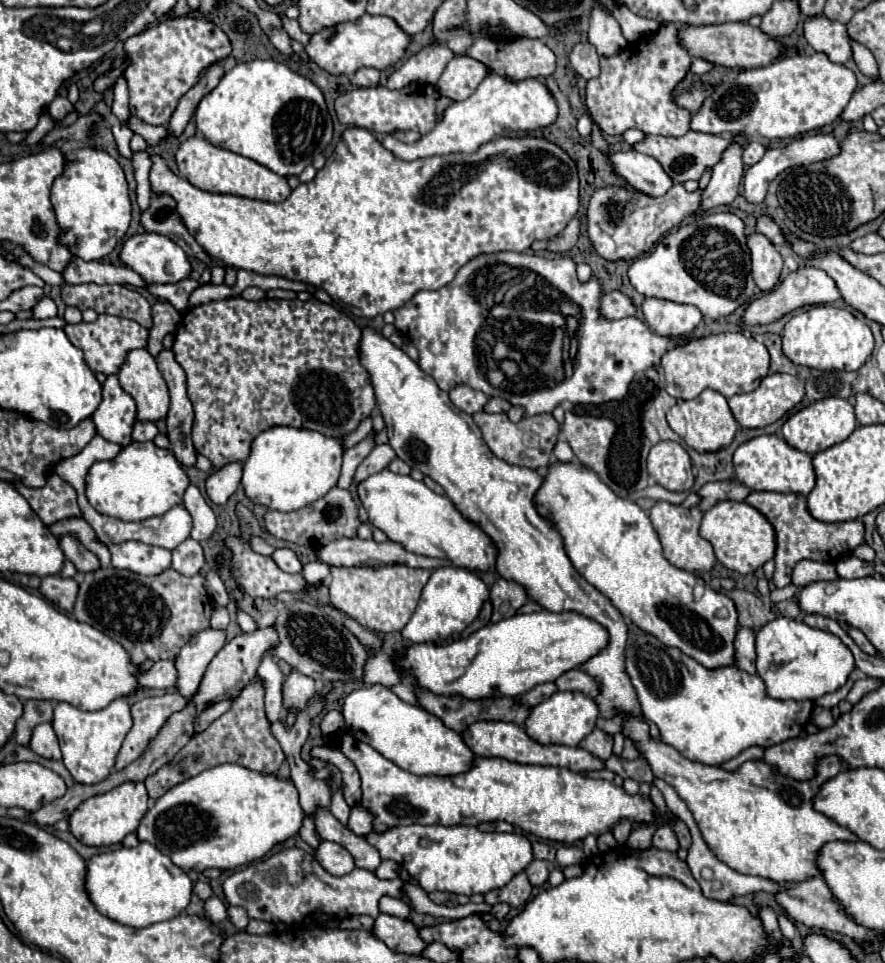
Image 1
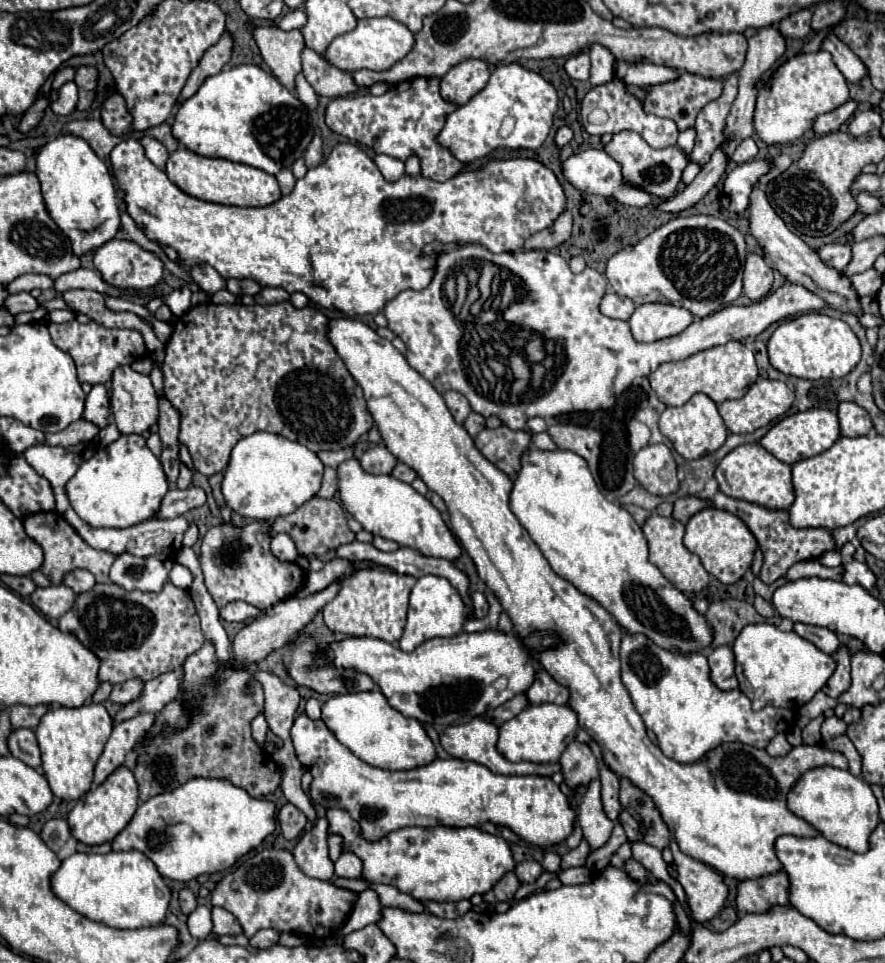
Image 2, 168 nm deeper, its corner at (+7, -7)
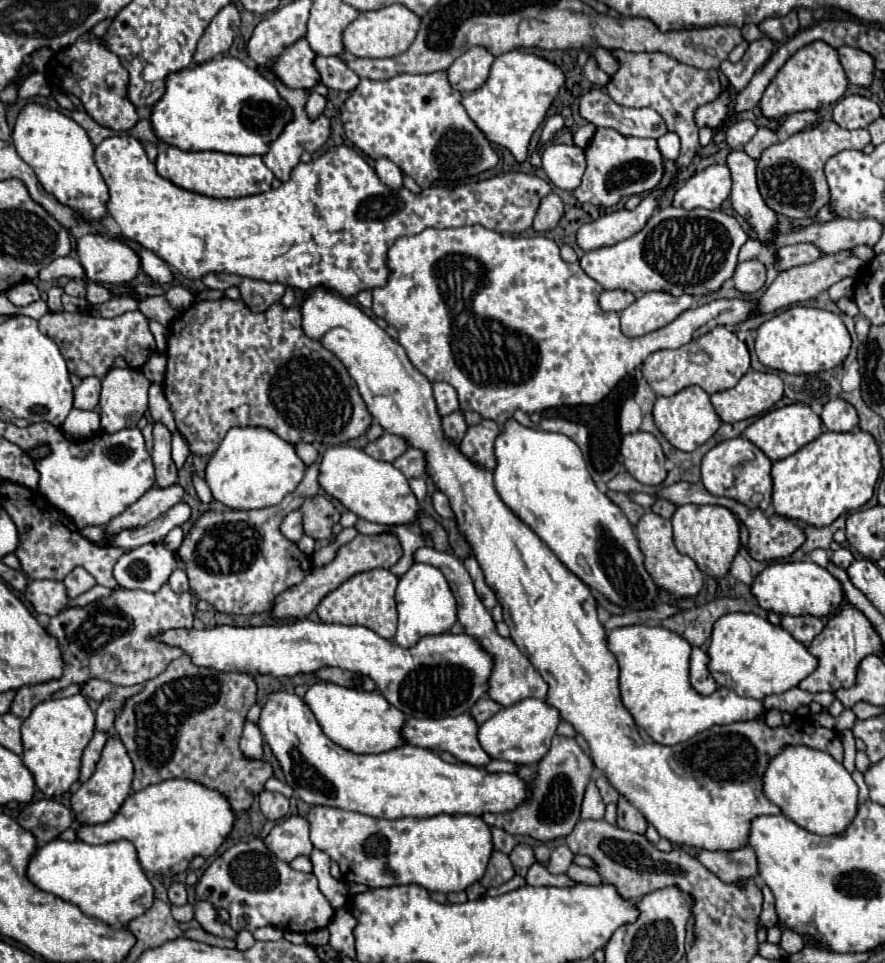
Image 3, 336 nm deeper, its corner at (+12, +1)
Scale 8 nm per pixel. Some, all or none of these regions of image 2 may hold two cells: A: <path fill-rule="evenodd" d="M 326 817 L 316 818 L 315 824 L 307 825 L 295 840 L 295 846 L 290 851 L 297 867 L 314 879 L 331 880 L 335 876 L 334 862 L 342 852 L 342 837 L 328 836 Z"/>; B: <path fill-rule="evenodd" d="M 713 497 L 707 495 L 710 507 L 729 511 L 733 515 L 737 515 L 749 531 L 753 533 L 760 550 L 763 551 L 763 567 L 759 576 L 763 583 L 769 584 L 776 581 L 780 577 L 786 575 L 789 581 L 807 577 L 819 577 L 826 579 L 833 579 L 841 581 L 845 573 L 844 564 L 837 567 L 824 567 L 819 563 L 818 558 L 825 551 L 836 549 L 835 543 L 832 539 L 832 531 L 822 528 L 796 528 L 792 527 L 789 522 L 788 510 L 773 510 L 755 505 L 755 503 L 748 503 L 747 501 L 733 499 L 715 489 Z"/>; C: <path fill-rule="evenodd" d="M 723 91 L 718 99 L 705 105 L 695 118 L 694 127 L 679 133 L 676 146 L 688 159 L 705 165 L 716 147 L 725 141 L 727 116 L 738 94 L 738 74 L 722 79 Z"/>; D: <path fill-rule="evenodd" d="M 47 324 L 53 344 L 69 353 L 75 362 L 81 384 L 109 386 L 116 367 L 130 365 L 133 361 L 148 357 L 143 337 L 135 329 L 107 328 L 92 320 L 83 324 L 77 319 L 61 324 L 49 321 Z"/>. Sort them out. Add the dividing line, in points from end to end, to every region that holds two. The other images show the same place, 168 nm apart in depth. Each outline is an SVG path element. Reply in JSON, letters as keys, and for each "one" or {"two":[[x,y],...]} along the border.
{"A":{"two":[[328,836],[327,854],[334,861]]},"B":{"two":[[817,560],[814,558],[799,560],[786,571],[786,574]]},"C":{"two":[[694,127],[695,139],[689,158]]},"D":"one"}

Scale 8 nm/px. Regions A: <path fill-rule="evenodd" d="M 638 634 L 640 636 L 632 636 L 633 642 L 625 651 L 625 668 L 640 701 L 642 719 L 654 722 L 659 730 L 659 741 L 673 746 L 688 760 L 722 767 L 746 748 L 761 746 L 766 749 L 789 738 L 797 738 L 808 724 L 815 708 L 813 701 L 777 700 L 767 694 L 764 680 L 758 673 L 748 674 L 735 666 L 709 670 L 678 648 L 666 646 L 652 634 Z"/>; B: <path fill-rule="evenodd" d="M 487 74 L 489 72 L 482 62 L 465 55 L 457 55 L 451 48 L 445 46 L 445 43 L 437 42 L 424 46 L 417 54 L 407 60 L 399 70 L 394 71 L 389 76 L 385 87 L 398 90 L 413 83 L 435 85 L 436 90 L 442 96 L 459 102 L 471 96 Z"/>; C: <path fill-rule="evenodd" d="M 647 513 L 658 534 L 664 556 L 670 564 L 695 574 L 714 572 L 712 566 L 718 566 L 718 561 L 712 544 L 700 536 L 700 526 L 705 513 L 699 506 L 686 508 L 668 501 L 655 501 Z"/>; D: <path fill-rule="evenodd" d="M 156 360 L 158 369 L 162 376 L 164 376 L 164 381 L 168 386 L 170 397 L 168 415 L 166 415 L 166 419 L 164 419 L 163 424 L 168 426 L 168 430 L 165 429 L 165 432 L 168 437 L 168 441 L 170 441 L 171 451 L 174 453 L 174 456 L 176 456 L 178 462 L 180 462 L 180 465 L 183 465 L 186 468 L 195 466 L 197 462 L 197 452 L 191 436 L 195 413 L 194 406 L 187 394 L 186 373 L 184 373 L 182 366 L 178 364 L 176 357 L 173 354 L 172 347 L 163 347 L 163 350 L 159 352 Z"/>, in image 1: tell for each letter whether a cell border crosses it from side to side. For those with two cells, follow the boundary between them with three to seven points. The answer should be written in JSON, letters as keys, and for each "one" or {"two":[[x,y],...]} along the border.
{"A":"one","B":{"two":[[456,54],[445,66],[435,84]]},"C":"one","D":"one"}

